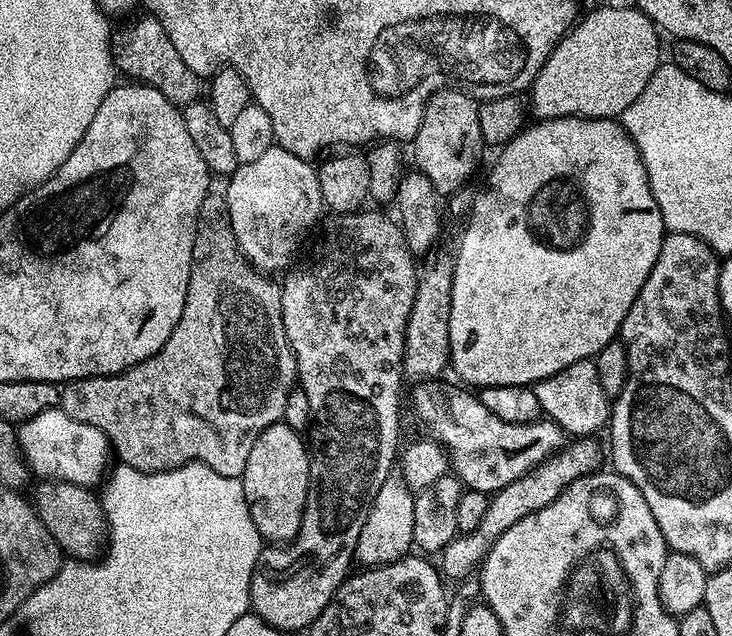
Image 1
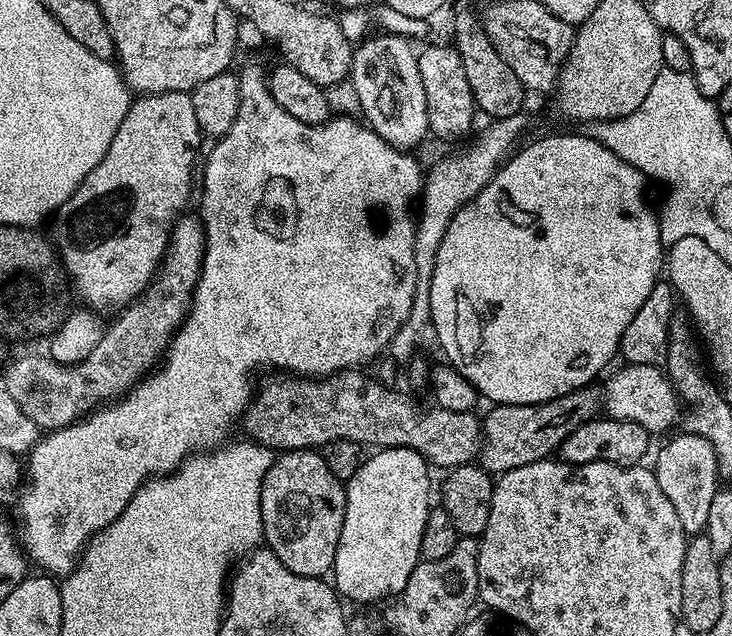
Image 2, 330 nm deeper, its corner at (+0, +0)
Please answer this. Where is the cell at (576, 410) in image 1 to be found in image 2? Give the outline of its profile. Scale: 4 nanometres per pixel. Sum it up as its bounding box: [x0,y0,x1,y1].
[602,363,682,434]

